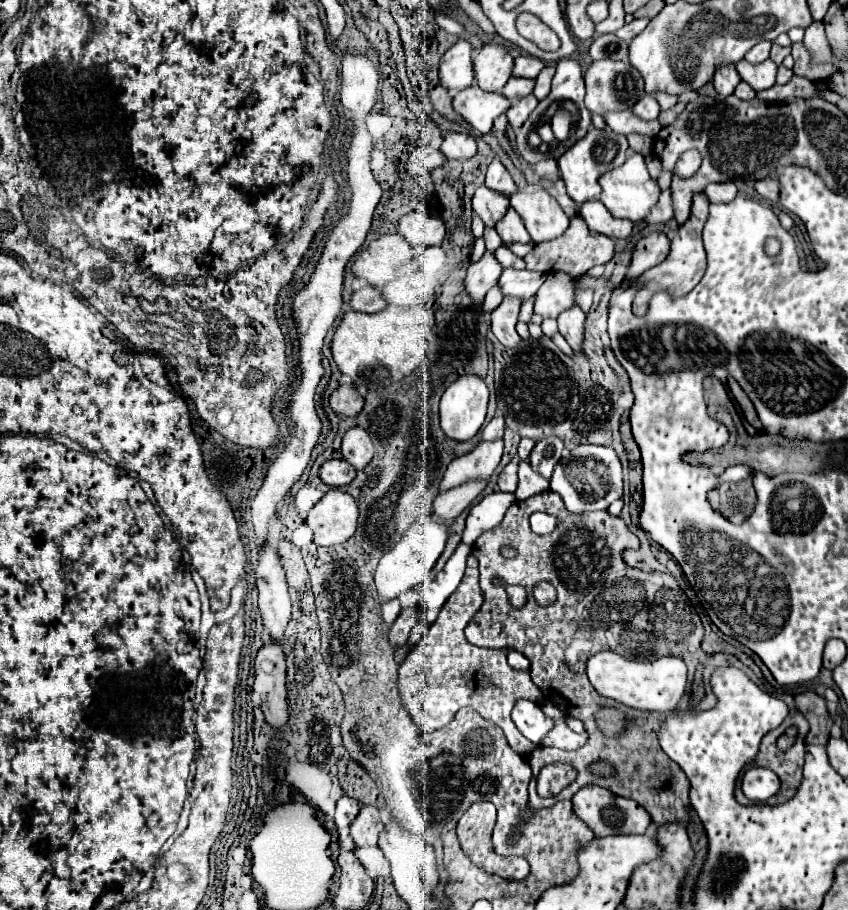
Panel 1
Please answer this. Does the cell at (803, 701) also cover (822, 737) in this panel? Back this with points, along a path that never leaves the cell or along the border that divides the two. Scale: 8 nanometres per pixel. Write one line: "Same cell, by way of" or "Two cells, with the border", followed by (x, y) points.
Same cell, by way of (813, 718)

